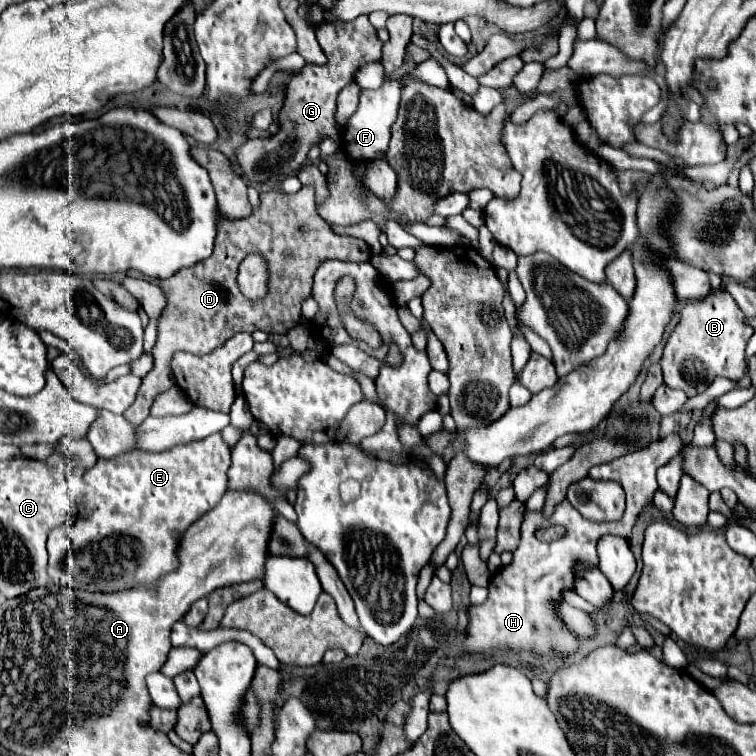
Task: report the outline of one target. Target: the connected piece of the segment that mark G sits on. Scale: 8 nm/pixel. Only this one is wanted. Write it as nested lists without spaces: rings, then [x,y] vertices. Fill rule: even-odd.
[[[360,15],[354,21],[336,21],[320,25],[320,47],[328,57],[324,67],[306,65],[300,75],[292,77],[286,85],[286,103],[278,115],[280,131],[268,139],[248,139],[236,149],[236,161],[242,169],[246,183],[262,183],[272,175],[296,173],[304,163],[310,147],[318,141],[318,135],[328,135],[340,141],[340,127],[334,121],[336,99],[342,87],[354,81],[354,73],[372,61],[382,59],[382,41],[376,29],[368,21],[368,15]],[[326,45],[326,49],[322,47]]]

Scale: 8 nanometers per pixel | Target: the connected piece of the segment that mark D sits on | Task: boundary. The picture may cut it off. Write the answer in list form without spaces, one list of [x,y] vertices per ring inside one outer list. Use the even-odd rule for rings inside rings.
[[[302,187],[294,195],[286,195],[286,193],[278,193],[278,191],[262,193],[260,195],[260,209],[254,209],[252,215],[246,217],[246,219],[230,221],[230,219],[220,217],[218,219],[218,235],[216,235],[216,243],[214,243],[214,253],[208,259],[196,263],[194,267],[180,269],[176,275],[172,275],[168,279],[160,279],[160,281],[144,277],[138,271],[128,271],[126,273],[128,277],[140,277],[140,279],[148,279],[150,283],[158,283],[164,289],[164,293],[168,295],[168,307],[164,309],[164,315],[160,317],[160,323],[158,323],[158,341],[156,341],[156,347],[152,351],[152,355],[154,355],[154,369],[148,373],[148,377],[142,379],[142,387],[140,387],[138,397],[132,403],[132,407],[128,407],[126,419],[132,425],[140,425],[150,415],[150,407],[152,407],[154,399],[160,393],[164,393],[170,387],[174,387],[172,373],[170,373],[170,359],[172,359],[174,351],[212,353],[216,347],[222,347],[232,335],[236,335],[240,331],[254,333],[254,331],[260,329],[260,331],[266,331],[266,333],[286,335],[290,329],[298,327],[300,325],[302,301],[312,297],[312,277],[314,277],[314,271],[316,271],[318,263],[324,261],[324,259],[369,262],[370,247],[362,239],[334,233],[332,227],[324,219],[320,219],[320,215],[316,213],[314,189],[312,187]],[[250,253],[260,253],[264,257],[266,265],[268,265],[268,293],[260,301],[250,301],[248,297],[244,297],[242,291],[238,289],[238,281],[236,281],[238,267],[244,261],[244,257],[250,255]]]

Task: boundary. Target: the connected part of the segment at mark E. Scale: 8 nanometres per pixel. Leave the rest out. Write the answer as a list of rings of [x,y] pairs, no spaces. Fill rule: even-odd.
[[[210,435],[206,439],[190,441],[186,445],[176,445],[168,451],[162,451],[162,453],[126,451],[126,453],[122,453],[118,457],[112,457],[112,459],[98,459],[98,463],[84,473],[84,495],[82,495],[82,503],[78,505],[78,517],[70,525],[60,525],[60,527],[52,529],[50,535],[48,535],[48,577],[50,577],[50,581],[56,583],[56,585],[66,585],[66,587],[72,587],[72,589],[96,591],[96,593],[122,591],[122,589],[128,589],[128,587],[134,587],[134,585],[140,585],[140,583],[152,587],[156,583],[156,579],[160,579],[162,575],[168,575],[176,569],[176,547],[178,547],[180,535],[184,535],[184,531],[196,519],[200,519],[206,511],[216,507],[216,503],[226,493],[228,467],[230,467],[230,449],[222,441],[220,435]]]

